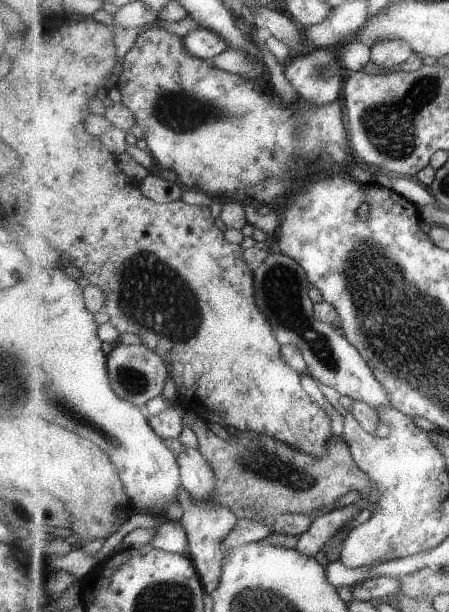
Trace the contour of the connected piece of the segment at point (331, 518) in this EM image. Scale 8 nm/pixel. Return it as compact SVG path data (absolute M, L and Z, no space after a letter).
M354 503L314 518L310 528L298 536L299 541L295 548L306 555L320 557L322 546L331 540L340 528L344 528L348 522L354 521L362 509Z

